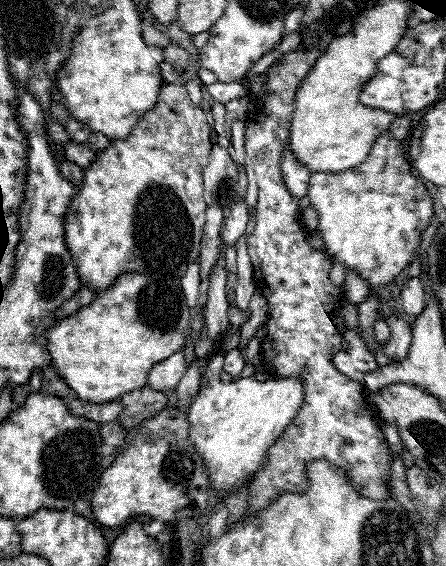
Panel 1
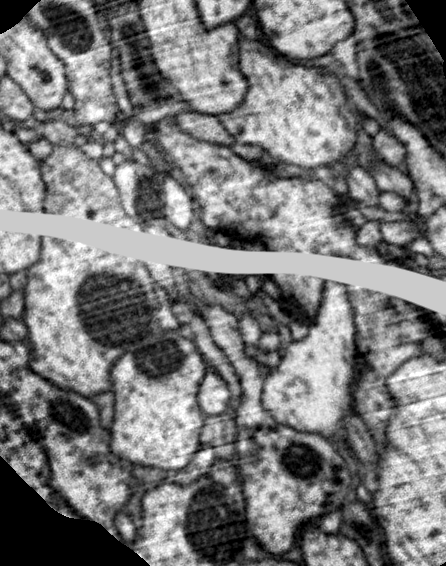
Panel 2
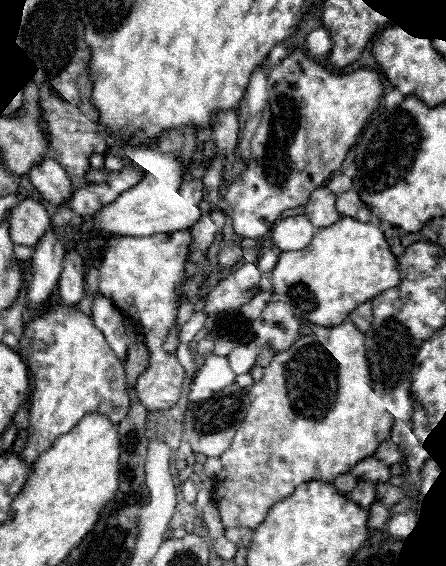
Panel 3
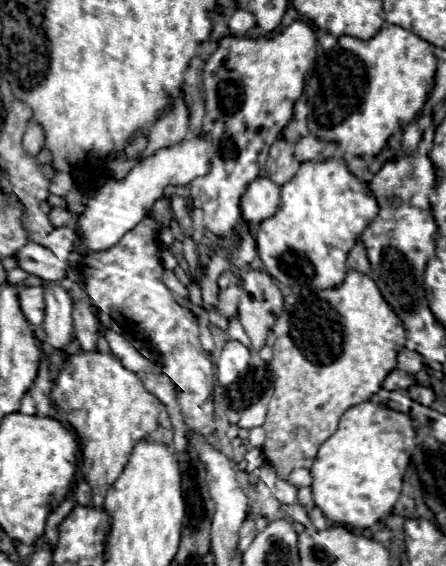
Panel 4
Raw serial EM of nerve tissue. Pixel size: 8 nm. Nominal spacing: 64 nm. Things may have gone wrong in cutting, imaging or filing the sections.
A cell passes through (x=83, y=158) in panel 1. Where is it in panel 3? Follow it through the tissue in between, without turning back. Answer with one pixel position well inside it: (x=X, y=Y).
(x=371, y=470)

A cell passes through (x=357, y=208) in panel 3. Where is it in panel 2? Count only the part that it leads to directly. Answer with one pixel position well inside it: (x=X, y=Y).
(x=201, y=463)

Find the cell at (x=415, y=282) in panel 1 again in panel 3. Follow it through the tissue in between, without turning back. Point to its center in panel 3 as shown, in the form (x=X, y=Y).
(x=30, y=221)

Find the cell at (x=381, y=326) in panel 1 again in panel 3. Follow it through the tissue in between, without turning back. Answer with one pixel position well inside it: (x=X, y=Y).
(x=49, y=180)

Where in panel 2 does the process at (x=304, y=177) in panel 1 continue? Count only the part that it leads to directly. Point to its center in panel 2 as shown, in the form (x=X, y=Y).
(x=208, y=129)

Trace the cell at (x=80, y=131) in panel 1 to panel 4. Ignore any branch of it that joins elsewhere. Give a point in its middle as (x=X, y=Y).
(x=400, y=400)

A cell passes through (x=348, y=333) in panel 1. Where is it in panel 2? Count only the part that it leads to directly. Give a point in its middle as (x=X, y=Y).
(x=399, y=232)

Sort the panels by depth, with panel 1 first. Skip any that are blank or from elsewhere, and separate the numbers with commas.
1, 2, 4, 3

